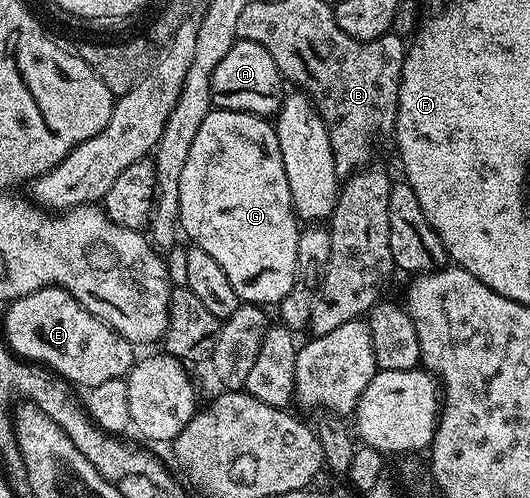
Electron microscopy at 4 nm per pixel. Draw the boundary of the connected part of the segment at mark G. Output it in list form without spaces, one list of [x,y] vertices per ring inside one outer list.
[[[212,109],[201,121],[185,169],[181,169],[179,182],[178,226],[191,238],[194,246],[205,249],[229,277],[229,285],[244,304],[279,305],[297,286],[295,266],[301,259],[300,220],[291,204],[289,181],[285,177],[285,161],[281,161],[281,145],[274,126],[266,118],[251,115],[248,111]]]

